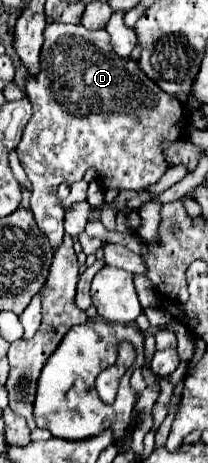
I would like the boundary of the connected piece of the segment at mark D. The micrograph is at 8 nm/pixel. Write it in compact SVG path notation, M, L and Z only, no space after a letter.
M51 22L45 26L45 42L43 42L43 48L41 48L41 68L35 76L27 76L27 82L25 82L25 92L27 92L27 98L33 106L33 116L29 120L29 124L25 126L25 132L23 132L23 138L17 146L17 154L19 154L19 160L21 160L21 166L27 174L27 178L31 180L31 210L35 214L35 220L39 224L39 228L47 234L49 242L53 248L57 248L57 244L61 242L65 230L63 230L63 216L65 216L65 210L63 206L57 204L57 186L65 180L65 182L75 182L75 180L81 180L83 174L89 170L89 168L95 168L97 170L97 176L99 176L99 184L105 188L105 190L147 190L149 186L157 184L159 178L165 174L169 162L165 160L165 150L163 146L165 144L173 144L177 142L179 138L185 136L187 132L187 112L183 108L183 104L177 100L177 96L171 96L171 94L165 94L161 92L161 88L149 80L149 76L145 76L145 72L137 66L137 60L131 60L131 58L121 58L117 54L113 54L113 48L111 48L111 42L109 42L109 34L105 30L87 30L83 28L81 24L63 24L63 22Z

